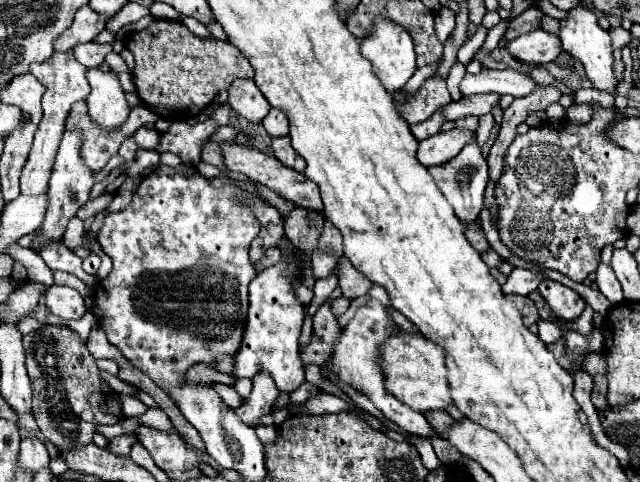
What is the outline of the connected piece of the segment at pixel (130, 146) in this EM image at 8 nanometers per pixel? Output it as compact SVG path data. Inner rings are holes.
M128 137L128 139L124 139L124 143L122 143L122 147L120 147L120 155L124 157L124 165L122 165L122 175L126 175L126 165L134 159L134 155L136 155L136 149L138 149L138 145L136 145L136 141L134 141L134 137Z

